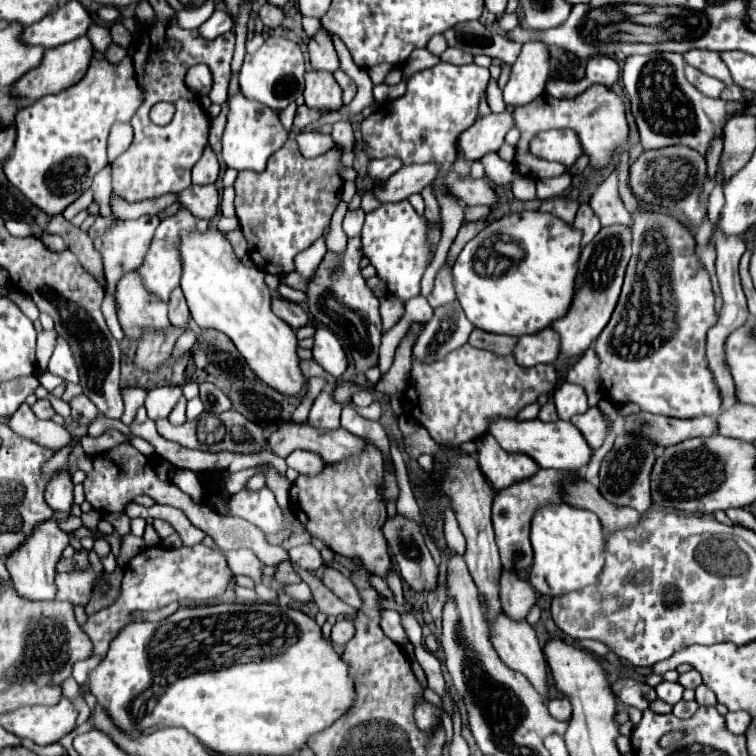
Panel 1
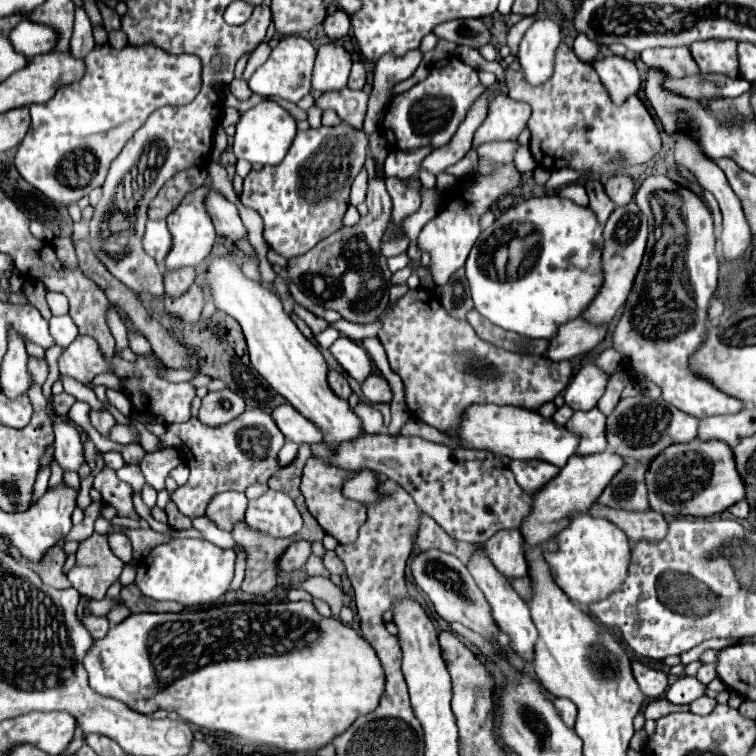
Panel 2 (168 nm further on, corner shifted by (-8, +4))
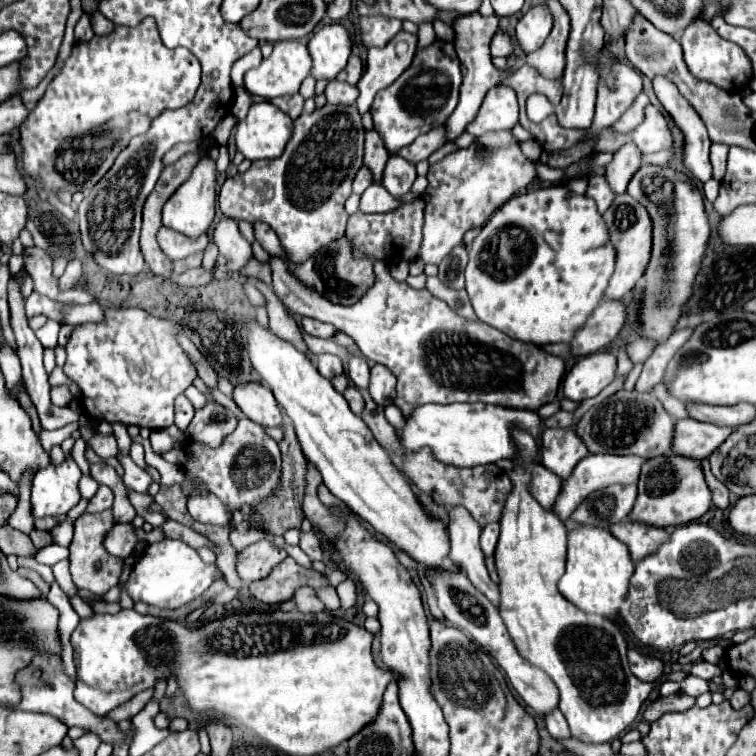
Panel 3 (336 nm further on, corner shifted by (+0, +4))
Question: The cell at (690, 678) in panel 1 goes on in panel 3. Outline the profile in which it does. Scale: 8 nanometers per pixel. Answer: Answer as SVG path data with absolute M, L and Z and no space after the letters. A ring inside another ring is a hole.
M697 662L697 664L693 664L693 668L691 668L691 674L695 674L697 678L703 678L703 680L713 680L715 676L721 676L721 674L723 674L723 670L719 668L719 664Z

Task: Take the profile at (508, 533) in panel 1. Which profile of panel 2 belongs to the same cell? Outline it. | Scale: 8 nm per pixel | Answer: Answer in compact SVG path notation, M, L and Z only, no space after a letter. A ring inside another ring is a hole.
M605 450L599 454L589 456L571 456L567 464L561 468L559 476L555 476L543 490L539 490L533 498L533 510L521 524L521 534L529 546L547 542L555 532L567 528L567 522L573 520L575 514L589 512L589 508L597 502L605 486L611 482L611 478L627 464L625 458Z

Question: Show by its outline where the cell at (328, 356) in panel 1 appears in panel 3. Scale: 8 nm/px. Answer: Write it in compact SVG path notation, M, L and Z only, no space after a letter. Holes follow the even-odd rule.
M349 354L347 376L357 388L367 388L367 384L369 384L369 364L367 364L367 360L361 358L361 356Z

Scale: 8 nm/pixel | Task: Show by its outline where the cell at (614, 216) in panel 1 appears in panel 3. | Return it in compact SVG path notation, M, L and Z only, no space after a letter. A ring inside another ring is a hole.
M627 144L613 154L613 162L605 168L605 178L615 194L623 194L627 190L627 184L631 182L631 176L637 172L639 166L641 152L633 144Z

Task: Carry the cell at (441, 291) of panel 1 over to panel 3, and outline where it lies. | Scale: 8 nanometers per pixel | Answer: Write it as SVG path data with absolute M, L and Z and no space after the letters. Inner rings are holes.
M489 132L479 136L469 148L459 148L433 164L427 174L429 186L423 194L425 224L417 258L425 264L439 264L453 248L465 244L463 236L469 228L483 226L495 210L499 210L533 178L535 166L523 156L511 132Z

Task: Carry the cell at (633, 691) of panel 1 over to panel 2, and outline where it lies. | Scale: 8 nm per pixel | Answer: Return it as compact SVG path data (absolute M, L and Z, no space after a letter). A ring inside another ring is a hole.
M633 662L633 674L639 682L641 690L649 698L659 698L667 690L667 674L663 670L655 670L643 662Z

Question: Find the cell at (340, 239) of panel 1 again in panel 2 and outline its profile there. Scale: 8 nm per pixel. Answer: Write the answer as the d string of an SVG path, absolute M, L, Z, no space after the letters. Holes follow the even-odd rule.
M363 168L359 176L353 182L351 188L351 202L365 202L365 192L367 192L367 170Z

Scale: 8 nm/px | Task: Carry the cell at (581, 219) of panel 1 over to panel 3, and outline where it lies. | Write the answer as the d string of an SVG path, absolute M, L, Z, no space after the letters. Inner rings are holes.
M591 174L591 176L589 176L587 196L593 198L593 200L597 202L597 210L599 210L599 214L603 214L603 212L611 206L613 198L615 198L615 194L611 192L611 188L607 186L605 176L601 176L601 174Z

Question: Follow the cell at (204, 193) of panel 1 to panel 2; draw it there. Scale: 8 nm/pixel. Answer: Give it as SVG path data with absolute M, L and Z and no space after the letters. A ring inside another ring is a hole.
M213 188L211 192L207 194L207 210L211 214L211 220L215 224L215 230L217 230L217 236L225 238L227 242L235 244L239 240L247 240L247 230L239 218L239 212L237 212L237 206L227 202L221 194L217 194Z

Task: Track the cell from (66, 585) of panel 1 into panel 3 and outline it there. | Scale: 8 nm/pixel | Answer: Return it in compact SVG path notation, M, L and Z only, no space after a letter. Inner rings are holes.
M105 510L105 512L99 512L99 514L81 514L75 522L75 536L73 536L73 542L69 546L71 550L71 578L73 578L73 584L77 588L83 588L83 590L89 590L93 594L105 594L109 588L117 586L119 584L119 574L121 574L121 568L123 568L123 560L111 556L105 546L103 546L103 540L105 540L105 534L113 528L113 514L111 510Z

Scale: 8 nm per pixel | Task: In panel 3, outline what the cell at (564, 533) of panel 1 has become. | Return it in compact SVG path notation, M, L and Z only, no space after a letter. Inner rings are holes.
M577 526L569 530L567 536L569 536L567 570L557 584L559 592L571 604L585 612L615 616L625 600L629 578L633 576L633 562L627 546L621 540L617 540L607 528Z

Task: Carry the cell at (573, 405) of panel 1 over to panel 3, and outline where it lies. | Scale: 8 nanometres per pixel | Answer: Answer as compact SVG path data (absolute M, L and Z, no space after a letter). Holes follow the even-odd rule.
M595 352L583 356L563 380L565 398L581 402L597 396L615 378L617 358L613 352Z

